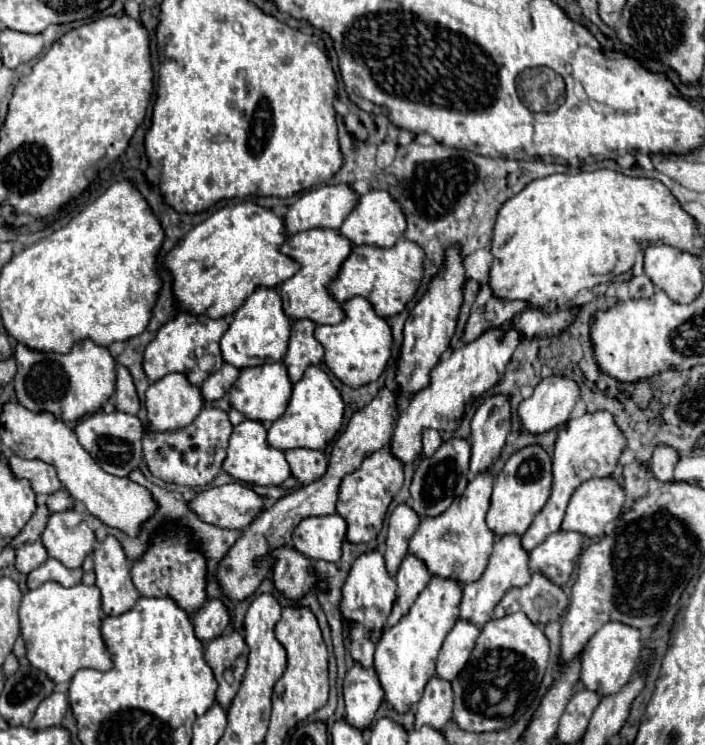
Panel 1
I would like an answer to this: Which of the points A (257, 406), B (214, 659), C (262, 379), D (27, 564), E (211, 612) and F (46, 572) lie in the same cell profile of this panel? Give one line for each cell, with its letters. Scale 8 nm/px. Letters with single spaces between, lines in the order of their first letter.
A C
B
D
E
F

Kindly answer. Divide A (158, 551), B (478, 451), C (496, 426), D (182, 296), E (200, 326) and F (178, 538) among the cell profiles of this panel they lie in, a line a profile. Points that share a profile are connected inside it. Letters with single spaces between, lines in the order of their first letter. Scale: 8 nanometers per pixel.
A F
B C
D
E

